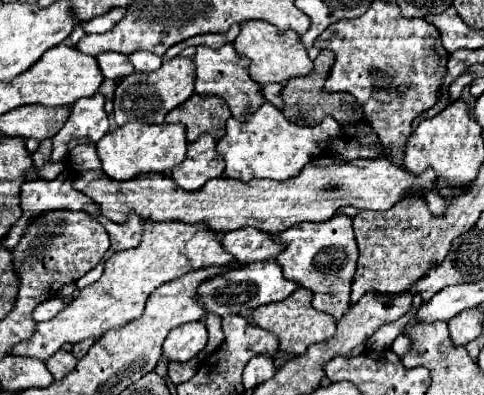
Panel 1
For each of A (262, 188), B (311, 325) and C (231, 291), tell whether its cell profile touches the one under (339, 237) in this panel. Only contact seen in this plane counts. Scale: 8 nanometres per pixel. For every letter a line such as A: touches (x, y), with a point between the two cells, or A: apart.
A: touches (305, 222)
B: touches (312, 304)
C: touches (284, 274)

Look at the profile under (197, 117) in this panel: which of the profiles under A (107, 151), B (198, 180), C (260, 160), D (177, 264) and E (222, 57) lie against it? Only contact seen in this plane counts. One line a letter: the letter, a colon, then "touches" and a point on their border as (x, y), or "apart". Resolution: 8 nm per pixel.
A: touches (183, 124)
B: touches (204, 133)
C: touches (225, 128)
D: apart
E: touches (218, 97)

